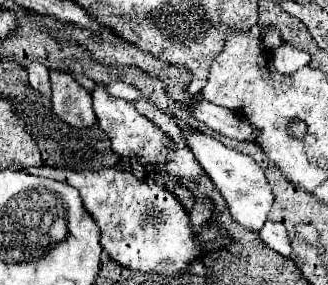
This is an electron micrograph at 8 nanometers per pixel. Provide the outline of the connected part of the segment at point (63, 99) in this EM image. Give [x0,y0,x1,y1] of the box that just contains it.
[51,71,97,129]

